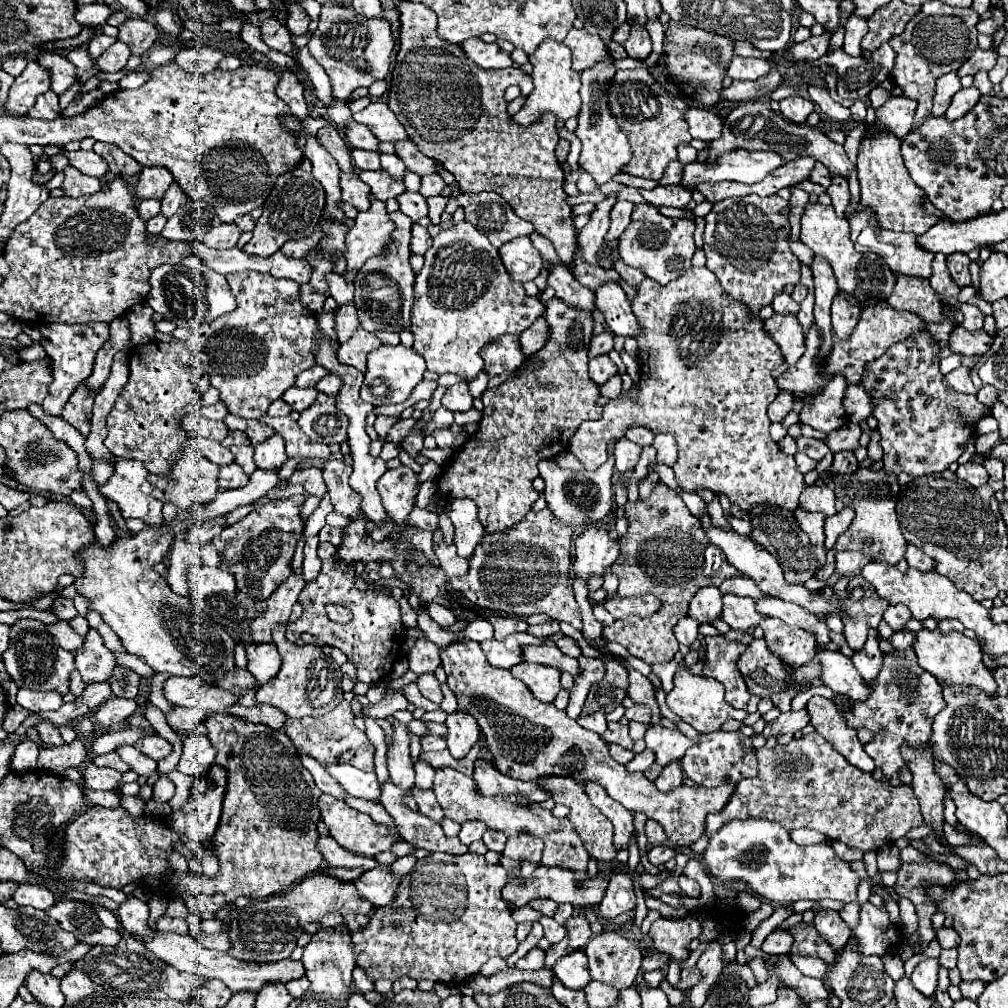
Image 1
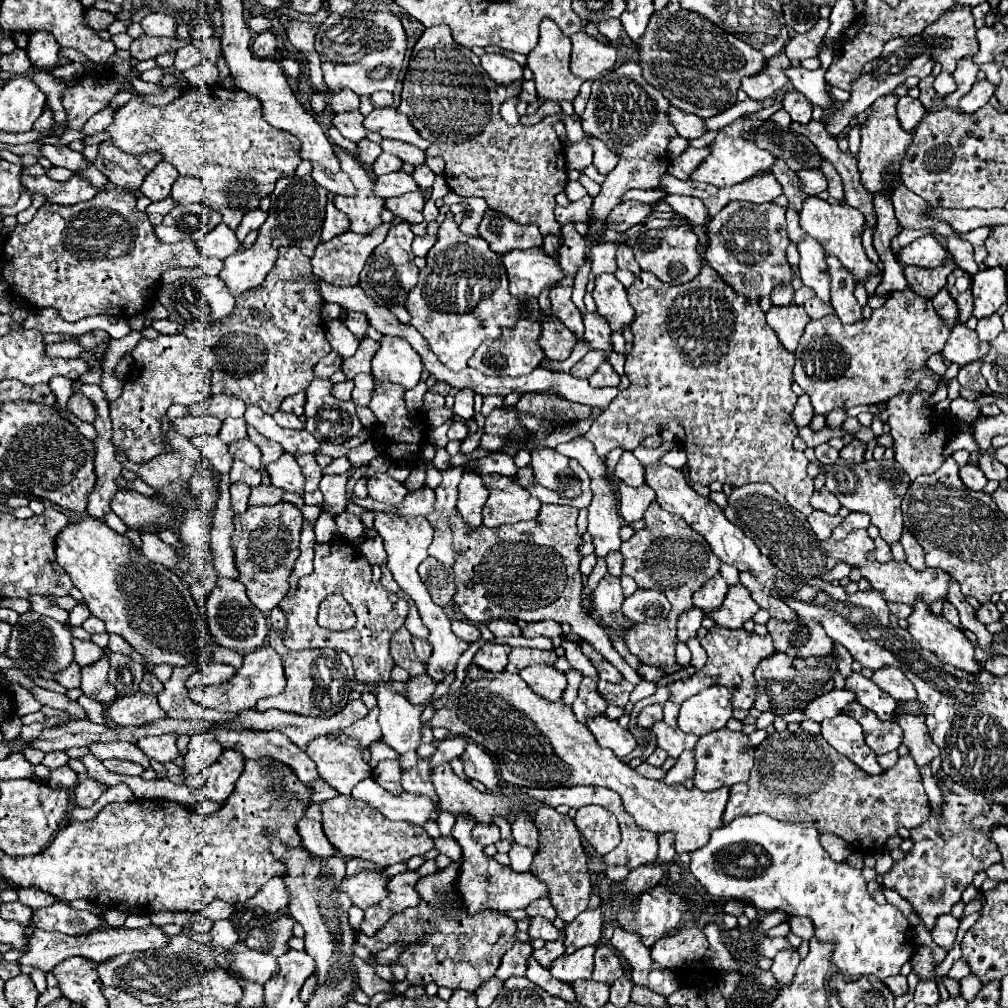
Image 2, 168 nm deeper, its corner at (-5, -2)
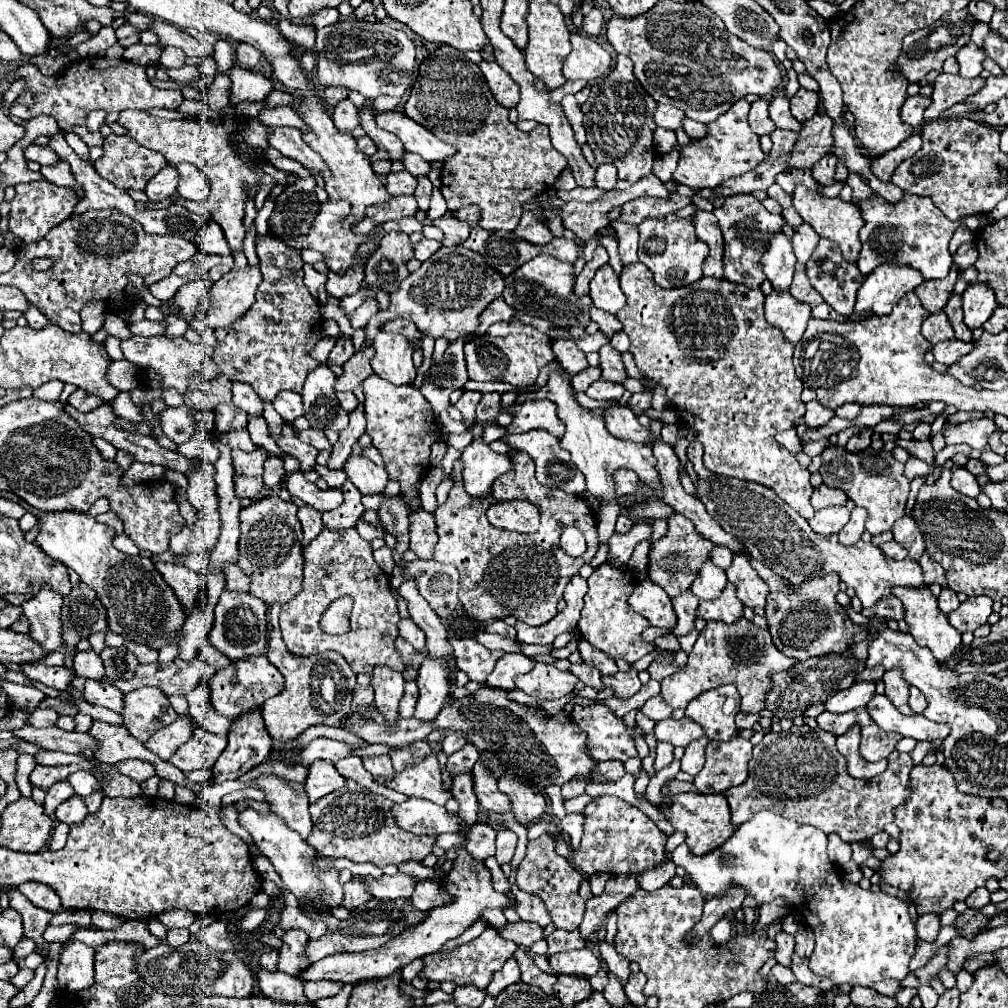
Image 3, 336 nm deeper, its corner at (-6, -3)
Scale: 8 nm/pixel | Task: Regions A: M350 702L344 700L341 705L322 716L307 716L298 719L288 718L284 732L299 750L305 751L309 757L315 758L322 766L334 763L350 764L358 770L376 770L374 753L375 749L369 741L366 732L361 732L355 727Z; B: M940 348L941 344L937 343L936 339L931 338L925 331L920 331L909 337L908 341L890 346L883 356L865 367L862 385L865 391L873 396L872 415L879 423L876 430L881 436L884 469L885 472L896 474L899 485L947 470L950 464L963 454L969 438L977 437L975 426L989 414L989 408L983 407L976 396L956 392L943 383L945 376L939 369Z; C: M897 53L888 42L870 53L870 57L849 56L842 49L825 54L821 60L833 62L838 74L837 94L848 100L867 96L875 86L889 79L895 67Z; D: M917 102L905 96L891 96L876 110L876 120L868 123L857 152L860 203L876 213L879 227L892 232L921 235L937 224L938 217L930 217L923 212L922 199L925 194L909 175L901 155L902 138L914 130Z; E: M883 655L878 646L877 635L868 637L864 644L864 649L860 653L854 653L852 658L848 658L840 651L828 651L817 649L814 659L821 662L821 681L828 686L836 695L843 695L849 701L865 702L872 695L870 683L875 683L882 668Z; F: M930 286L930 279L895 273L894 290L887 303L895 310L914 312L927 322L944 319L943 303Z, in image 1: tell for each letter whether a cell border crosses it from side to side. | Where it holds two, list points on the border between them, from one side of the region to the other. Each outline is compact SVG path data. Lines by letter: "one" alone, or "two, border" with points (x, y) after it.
A: one
B: one
C: one
D: two, border (877, 118), (877, 125), (880, 128), (889, 129), (901, 139)
E: two, border (852, 658), (852, 665), (868, 684)
F: one

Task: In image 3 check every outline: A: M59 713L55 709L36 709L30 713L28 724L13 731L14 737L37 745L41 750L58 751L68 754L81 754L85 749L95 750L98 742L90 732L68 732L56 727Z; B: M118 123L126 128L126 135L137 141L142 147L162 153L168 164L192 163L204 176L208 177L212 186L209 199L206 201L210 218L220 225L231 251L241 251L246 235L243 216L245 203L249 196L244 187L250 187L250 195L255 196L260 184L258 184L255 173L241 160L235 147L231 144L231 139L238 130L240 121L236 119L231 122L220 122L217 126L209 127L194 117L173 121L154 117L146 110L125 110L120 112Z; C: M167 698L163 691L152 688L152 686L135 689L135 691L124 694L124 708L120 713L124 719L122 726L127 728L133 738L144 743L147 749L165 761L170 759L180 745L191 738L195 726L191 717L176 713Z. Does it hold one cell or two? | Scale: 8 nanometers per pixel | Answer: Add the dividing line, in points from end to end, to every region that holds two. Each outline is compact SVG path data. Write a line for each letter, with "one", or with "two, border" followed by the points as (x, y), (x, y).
A: two, border (28, 724), (30, 723), (35, 727), (54, 726)
B: one
C: two, border (177, 713), (172, 722), (160, 728), (144, 744)

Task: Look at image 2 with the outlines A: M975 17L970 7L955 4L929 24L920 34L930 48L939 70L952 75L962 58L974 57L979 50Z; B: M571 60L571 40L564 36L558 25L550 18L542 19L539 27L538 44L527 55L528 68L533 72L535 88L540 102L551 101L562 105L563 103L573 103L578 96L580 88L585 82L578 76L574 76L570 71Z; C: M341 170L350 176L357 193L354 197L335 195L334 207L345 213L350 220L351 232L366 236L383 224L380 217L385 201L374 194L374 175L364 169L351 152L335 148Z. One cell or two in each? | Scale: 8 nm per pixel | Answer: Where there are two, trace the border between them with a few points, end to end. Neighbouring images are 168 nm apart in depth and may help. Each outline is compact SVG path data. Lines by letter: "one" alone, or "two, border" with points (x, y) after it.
A: one
B: one
C: one

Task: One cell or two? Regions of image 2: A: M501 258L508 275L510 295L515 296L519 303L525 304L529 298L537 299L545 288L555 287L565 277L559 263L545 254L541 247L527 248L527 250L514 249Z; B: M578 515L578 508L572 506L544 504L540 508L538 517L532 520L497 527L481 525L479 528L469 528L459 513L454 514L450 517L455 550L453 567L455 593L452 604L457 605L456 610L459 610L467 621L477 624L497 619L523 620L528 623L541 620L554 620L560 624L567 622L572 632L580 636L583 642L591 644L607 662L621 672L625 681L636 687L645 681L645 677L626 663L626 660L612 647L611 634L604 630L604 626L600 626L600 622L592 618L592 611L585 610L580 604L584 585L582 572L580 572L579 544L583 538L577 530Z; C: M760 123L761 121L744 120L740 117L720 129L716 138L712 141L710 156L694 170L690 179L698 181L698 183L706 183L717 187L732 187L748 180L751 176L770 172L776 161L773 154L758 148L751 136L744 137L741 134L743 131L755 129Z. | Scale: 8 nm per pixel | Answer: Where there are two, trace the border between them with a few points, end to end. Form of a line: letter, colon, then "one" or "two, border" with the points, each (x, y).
A: one
B: one
C: one

